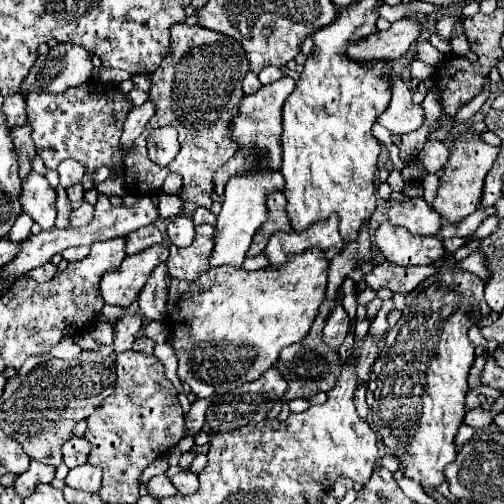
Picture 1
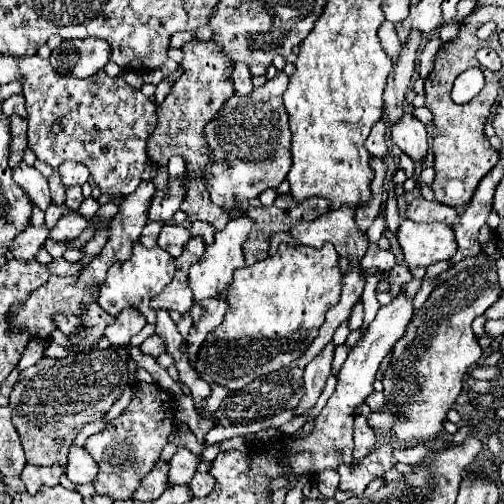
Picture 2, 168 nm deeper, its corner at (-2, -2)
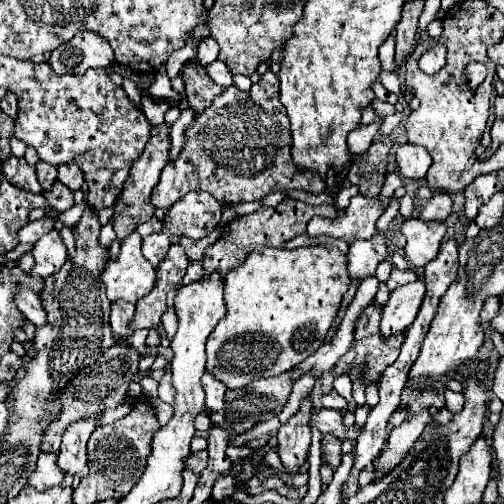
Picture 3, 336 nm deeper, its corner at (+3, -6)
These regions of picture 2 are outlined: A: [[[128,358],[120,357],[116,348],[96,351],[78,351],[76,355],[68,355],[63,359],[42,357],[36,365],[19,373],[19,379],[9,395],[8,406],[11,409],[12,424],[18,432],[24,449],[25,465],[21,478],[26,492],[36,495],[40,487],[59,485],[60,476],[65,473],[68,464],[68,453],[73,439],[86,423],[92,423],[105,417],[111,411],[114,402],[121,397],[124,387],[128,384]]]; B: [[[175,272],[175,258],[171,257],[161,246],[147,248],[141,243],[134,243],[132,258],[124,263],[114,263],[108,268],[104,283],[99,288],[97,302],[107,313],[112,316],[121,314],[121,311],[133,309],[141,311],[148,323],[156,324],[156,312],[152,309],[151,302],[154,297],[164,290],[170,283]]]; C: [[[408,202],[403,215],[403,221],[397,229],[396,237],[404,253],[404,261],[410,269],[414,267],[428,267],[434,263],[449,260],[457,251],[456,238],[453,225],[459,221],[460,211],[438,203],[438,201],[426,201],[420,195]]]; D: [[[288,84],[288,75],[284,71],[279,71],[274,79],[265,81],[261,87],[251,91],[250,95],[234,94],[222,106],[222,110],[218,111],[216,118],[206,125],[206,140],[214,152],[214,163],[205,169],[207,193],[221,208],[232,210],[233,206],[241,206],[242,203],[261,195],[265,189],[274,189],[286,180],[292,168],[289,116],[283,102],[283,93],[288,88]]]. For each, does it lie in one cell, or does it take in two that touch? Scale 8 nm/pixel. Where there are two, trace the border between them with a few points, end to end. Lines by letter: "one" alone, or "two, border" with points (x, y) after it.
A: two, border (27, 464), (49, 465), (56, 463), (64, 466)
B: one
C: two, border (404, 219), (415, 222), (444, 222), (452, 227)
D: one

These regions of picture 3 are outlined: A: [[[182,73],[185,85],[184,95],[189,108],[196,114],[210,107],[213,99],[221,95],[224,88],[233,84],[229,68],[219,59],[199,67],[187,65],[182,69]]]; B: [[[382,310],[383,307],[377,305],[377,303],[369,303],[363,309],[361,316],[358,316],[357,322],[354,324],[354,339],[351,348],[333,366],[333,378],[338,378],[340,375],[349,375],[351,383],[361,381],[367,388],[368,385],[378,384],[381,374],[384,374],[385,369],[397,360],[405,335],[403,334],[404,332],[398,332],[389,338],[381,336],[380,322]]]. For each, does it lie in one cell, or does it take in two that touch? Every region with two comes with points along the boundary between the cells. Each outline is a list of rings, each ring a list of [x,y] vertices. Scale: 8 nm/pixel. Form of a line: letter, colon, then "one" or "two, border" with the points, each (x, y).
A: two, border (203, 65), (206, 74), (223, 88)
B: one

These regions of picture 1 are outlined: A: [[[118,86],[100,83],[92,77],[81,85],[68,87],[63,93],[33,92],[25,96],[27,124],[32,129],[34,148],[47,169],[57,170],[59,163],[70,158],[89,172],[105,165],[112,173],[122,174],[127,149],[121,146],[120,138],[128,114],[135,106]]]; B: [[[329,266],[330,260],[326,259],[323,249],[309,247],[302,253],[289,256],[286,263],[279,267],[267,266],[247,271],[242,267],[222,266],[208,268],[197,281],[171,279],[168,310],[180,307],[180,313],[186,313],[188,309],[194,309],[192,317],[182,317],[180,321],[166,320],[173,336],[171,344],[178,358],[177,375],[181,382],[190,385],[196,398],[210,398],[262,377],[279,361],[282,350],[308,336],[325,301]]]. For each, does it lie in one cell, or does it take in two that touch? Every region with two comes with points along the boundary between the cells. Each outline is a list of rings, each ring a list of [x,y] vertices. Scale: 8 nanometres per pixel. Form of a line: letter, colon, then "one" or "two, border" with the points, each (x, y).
A: one
B: one

